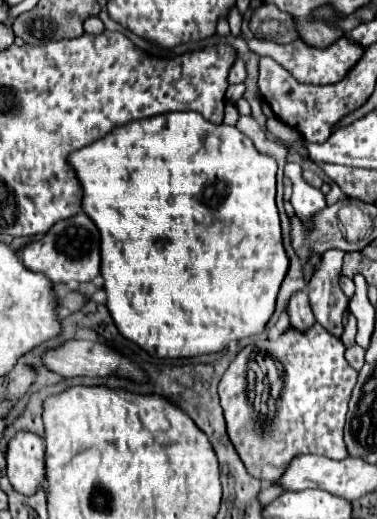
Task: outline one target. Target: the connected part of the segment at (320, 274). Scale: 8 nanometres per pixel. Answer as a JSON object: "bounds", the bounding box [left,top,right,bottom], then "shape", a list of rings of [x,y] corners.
{"bounds":[309,249,347,336],"shape":[[[339,249],[327,250],[321,256],[319,266],[309,280],[309,302],[311,302],[315,320],[323,322],[323,326],[337,336],[341,336],[343,332],[341,314],[347,308],[347,296],[343,294],[337,283],[344,255],[345,252]]]}

